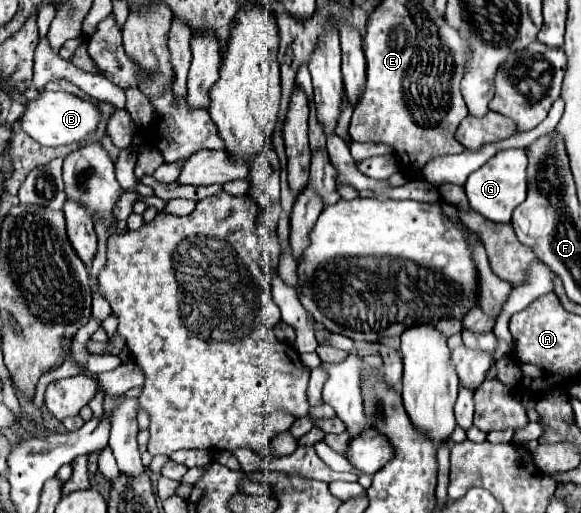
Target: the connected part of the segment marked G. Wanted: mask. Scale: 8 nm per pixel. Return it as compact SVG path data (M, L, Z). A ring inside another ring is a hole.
M523 148L499 150L487 164L469 174L465 184L465 194L475 212L493 222L511 222L515 206L519 206L527 196L527 154Z

